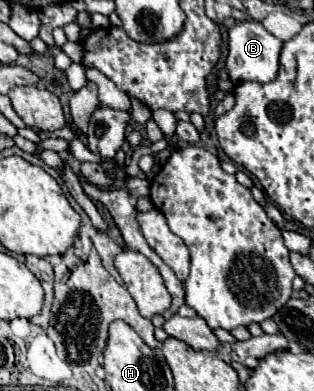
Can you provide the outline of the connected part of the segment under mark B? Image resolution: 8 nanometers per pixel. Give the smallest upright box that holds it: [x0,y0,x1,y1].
[226,20,282,84]

